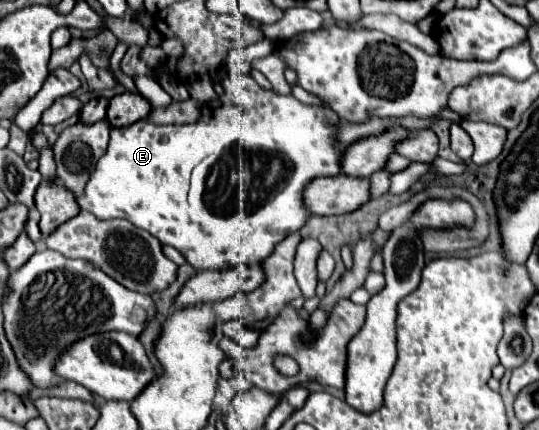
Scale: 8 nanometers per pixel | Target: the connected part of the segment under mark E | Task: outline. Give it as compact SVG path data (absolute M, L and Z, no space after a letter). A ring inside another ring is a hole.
M233 75L229 79L223 81L223 89L225 93L219 97L219 101L211 107L209 105L203 105L201 111L203 111L203 117L195 123L195 125L155 125L151 123L149 119L141 119L139 123L133 123L131 127L121 127L121 129L113 129L111 131L111 139L109 139L109 147L107 147L107 153L99 159L97 167L95 167L95 173L91 175L87 187L85 187L85 195L77 201L81 209L93 213L95 217L99 219L127 219L131 221L135 227L141 227L145 231L149 231L151 235L155 235L161 243L167 243L167 245L173 245L175 249L179 249L187 263L195 269L195 271L205 271L205 269L211 269L211 271L225 271L225 269L231 269L231 267L239 267L239 265L251 265L251 263L261 263L265 257L269 257L275 249L275 245L279 241L283 241L289 233L293 231L299 231L305 221L307 221L307 211L301 203L301 191L303 187L315 179L315 177L333 177L333 175L339 175L341 169L339 169L339 159L341 159L341 153L343 149L337 147L337 143L333 141L333 135L335 135L335 127L339 123L339 115L335 111L331 111L329 107L315 107L315 105L303 105L299 103L295 97L285 97L285 95L277 95L275 91L265 91L261 89L251 77L247 75ZM209 155L217 155L217 165L219 165L219 173L217 173L217 189L206 189L206 179L209 173L197 173L197 191L191 191L191 171Z

